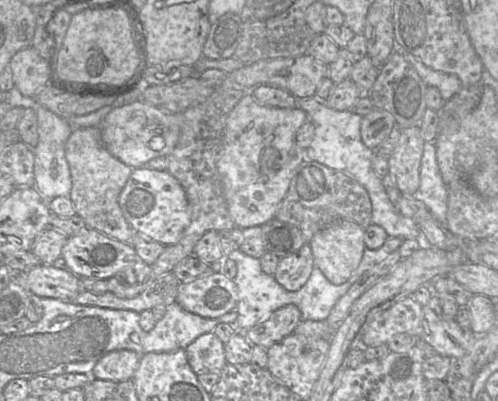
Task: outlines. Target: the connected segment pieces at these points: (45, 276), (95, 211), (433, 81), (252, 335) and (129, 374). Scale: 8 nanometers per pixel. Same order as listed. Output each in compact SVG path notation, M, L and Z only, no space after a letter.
M41 264L23 273L14 273L24 288L40 298L54 298L71 301L81 291L81 278L69 270L57 269L48 264Z
M100 126L74 129L66 142L65 156L72 178L69 198L76 215L80 216L89 228L130 244L135 231L125 219L118 199L134 169L115 158L105 148L101 140Z
M404 51L401 55L415 68L427 86L434 86L440 91L445 101L449 100L462 87L461 81L456 75L433 70L408 51Z
M287 304L275 310L264 322L238 332L243 332L251 344L269 348L292 334L301 320L299 308L294 304Z
M115 350L103 356L93 368L95 379L121 382L132 380L139 365L140 355L130 350Z

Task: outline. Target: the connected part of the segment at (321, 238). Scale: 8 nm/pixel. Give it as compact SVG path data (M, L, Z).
M338 221L325 226L309 242L314 264L334 285L345 283L359 265L363 252L365 229L351 221Z

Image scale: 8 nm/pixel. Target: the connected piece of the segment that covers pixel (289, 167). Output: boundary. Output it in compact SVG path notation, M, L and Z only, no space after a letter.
M247 91L229 113L217 154L217 170L228 211L236 227L244 229L261 226L275 218L275 213L289 188L295 170L304 159L304 150L296 142L296 132L307 120L308 115L300 107L267 106L259 103L251 91Z

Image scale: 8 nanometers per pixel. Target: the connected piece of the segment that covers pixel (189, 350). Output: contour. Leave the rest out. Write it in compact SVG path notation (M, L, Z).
M213 331L200 335L184 350L189 365L197 375L220 373L227 365L224 343Z

